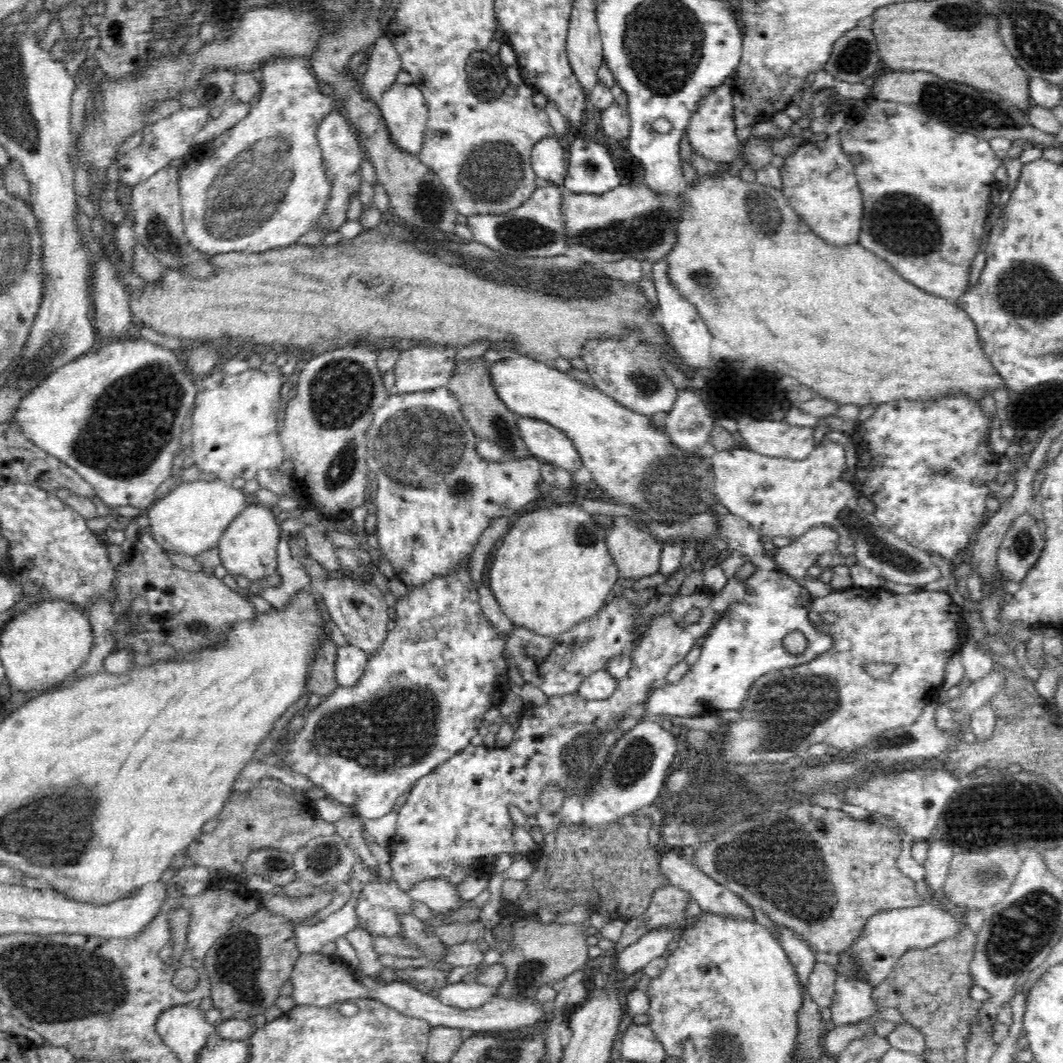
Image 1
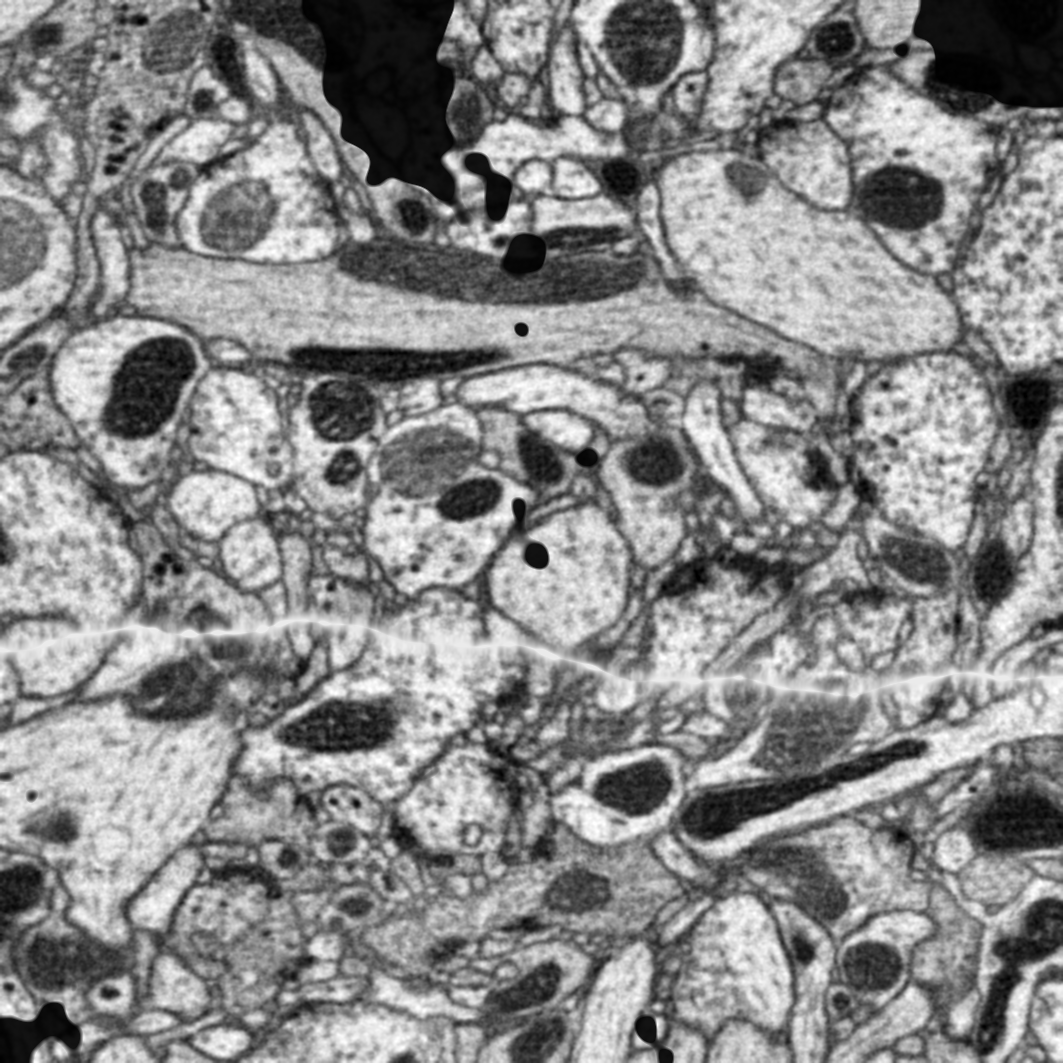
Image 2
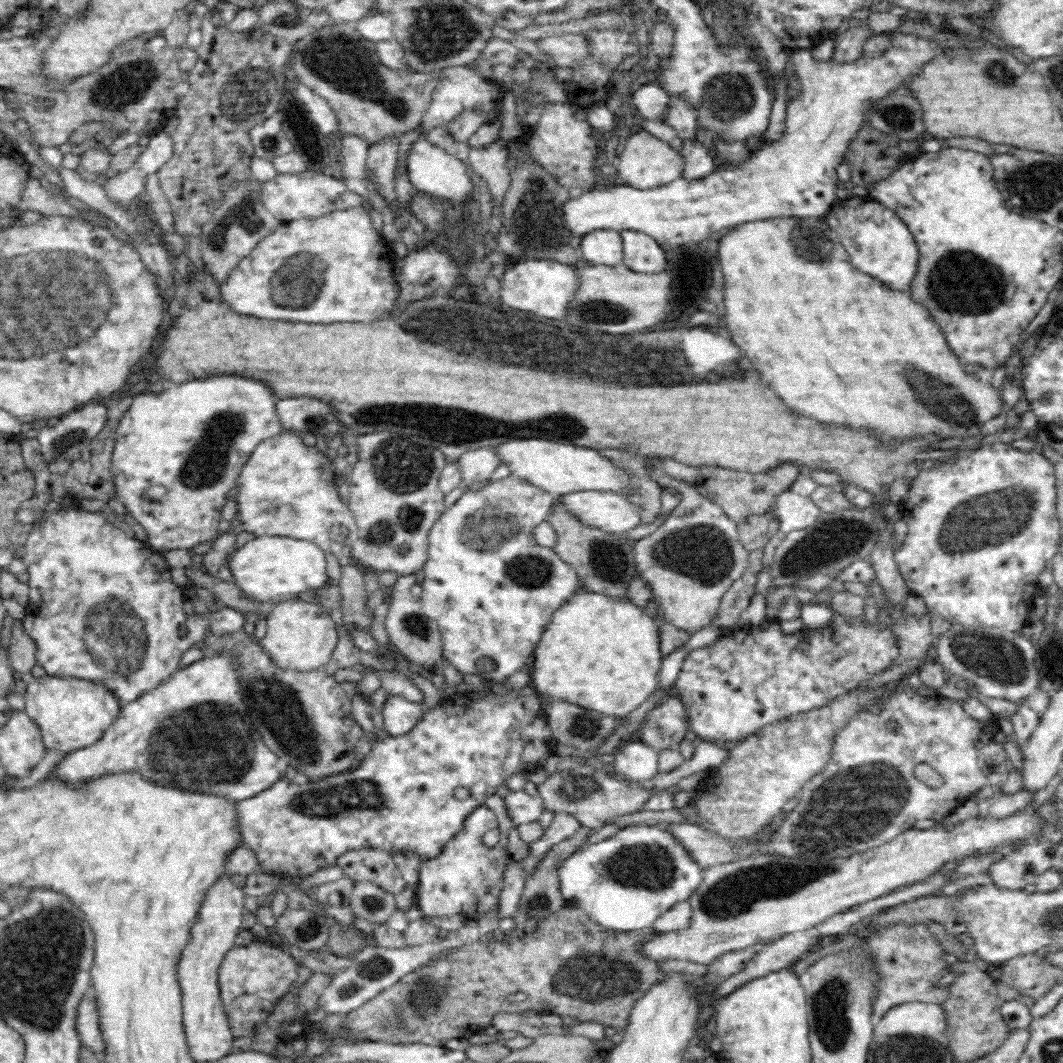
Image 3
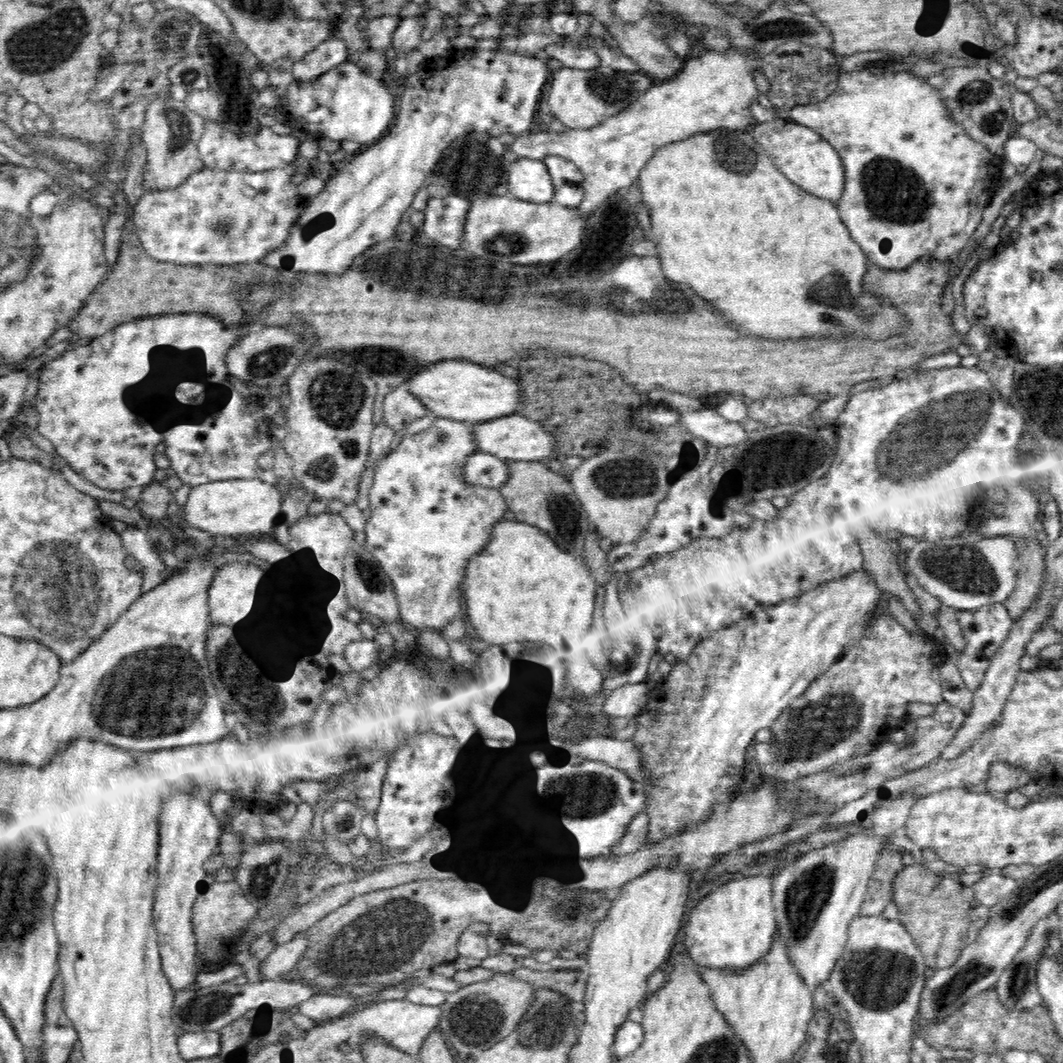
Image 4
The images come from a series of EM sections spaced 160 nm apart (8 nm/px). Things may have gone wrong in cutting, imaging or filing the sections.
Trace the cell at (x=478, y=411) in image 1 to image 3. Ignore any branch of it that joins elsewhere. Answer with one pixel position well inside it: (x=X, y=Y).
(x=605, y=563)

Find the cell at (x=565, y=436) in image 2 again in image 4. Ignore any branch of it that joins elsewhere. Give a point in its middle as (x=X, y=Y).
(x=513, y=438)

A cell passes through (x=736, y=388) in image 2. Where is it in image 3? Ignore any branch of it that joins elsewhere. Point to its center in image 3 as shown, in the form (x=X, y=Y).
(x=740, y=494)

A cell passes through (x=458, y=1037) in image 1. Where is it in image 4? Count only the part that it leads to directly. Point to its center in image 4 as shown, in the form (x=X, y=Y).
(x=434, y=1057)

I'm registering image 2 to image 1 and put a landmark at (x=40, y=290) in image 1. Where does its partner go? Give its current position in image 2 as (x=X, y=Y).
(x=47, y=273)

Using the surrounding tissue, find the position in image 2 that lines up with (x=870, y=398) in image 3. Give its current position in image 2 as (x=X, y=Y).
(x=810, y=301)

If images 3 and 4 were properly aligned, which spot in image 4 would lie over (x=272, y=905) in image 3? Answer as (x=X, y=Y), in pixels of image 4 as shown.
(x=237, y=843)

